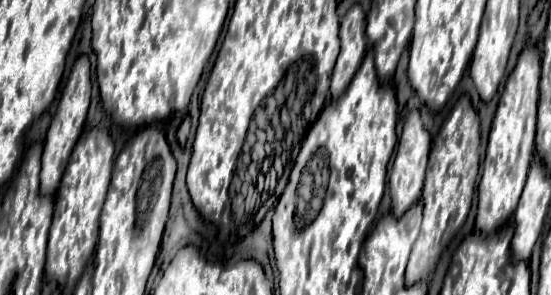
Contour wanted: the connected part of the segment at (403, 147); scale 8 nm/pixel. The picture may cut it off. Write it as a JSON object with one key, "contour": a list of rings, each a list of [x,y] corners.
{"contour":[[[415,108],[405,118],[403,132],[401,132],[401,138],[399,138],[399,146],[397,146],[397,154],[395,154],[395,162],[393,162],[393,170],[391,170],[391,176],[389,176],[391,206],[393,206],[395,216],[401,216],[411,204],[415,204],[421,198],[429,148],[431,148],[431,134],[425,130],[425,126],[419,118],[419,110]]]}

